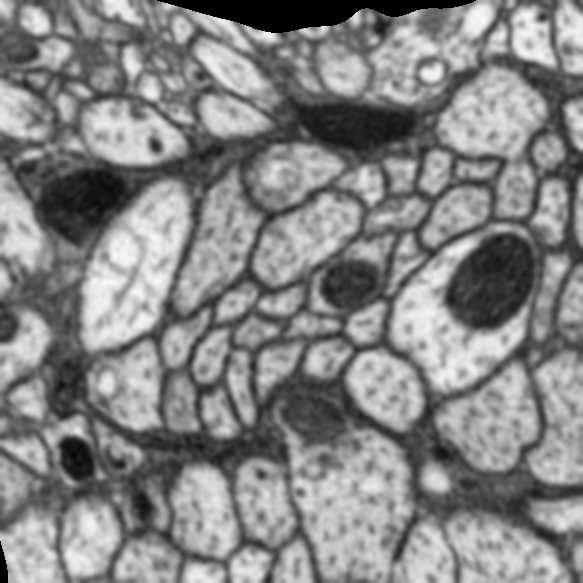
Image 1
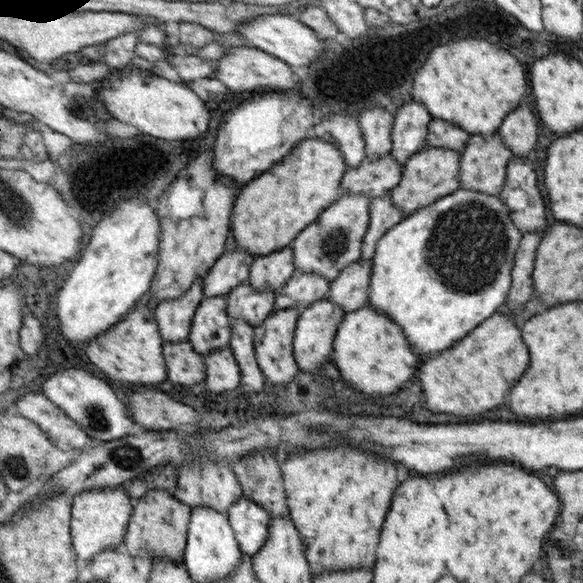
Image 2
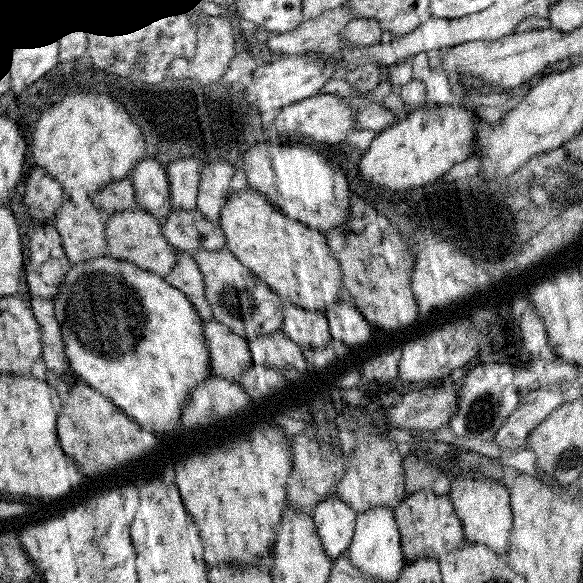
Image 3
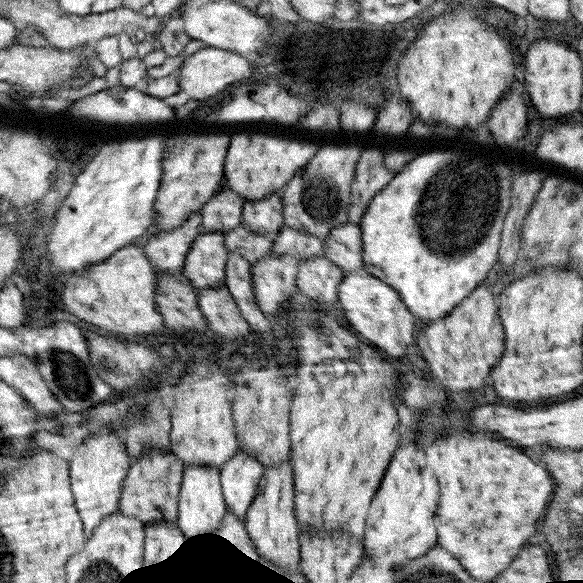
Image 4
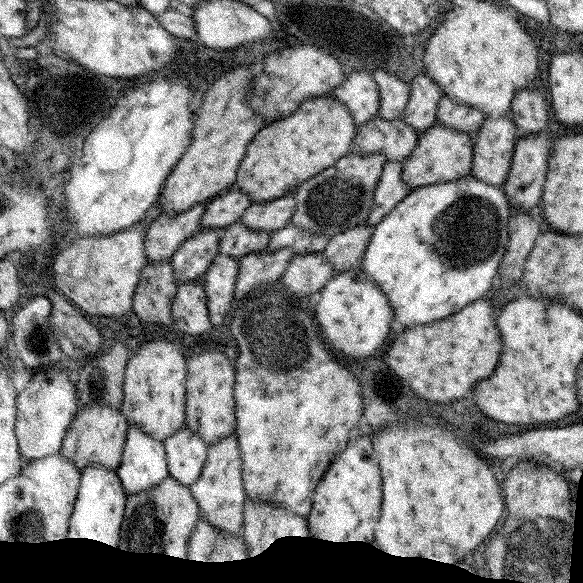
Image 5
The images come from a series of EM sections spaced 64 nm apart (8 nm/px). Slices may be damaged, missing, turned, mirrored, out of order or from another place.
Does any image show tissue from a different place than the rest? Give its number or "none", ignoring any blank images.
none

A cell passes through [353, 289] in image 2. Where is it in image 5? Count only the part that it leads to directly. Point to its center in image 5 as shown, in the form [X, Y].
[345, 251]

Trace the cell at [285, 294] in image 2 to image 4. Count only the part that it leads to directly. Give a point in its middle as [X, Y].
[291, 243]

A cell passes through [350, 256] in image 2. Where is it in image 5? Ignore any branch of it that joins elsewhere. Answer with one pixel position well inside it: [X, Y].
[342, 198]

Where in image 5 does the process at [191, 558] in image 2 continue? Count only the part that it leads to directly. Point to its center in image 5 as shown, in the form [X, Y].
[146, 466]

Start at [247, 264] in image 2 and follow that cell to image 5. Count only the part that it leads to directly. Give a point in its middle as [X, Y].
[224, 212]

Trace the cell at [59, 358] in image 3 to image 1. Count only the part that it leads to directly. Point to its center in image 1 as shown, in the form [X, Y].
[554, 273]

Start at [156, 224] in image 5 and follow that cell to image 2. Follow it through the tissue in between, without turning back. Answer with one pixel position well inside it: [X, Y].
[176, 318]

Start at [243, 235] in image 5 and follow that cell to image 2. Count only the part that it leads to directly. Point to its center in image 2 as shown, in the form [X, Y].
[255, 306]

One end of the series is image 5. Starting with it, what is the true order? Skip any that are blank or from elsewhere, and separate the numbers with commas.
5, 1, 4, 3, 2

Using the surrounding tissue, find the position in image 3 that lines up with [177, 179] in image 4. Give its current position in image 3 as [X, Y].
[388, 284]

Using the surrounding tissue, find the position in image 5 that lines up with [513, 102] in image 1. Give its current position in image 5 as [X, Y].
[502, 56]

